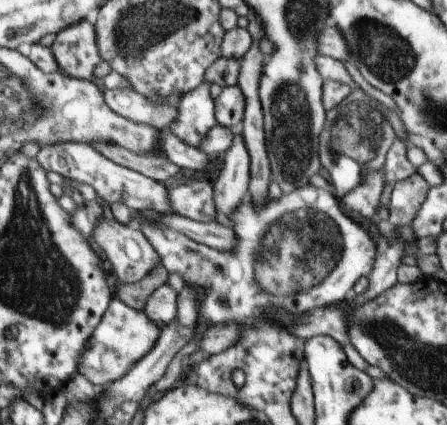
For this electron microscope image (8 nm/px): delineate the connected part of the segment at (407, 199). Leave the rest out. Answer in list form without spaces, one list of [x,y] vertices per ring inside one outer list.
[[[416,171],[410,177],[398,180],[392,191],[386,221],[397,227],[412,226],[429,194],[430,186]]]

